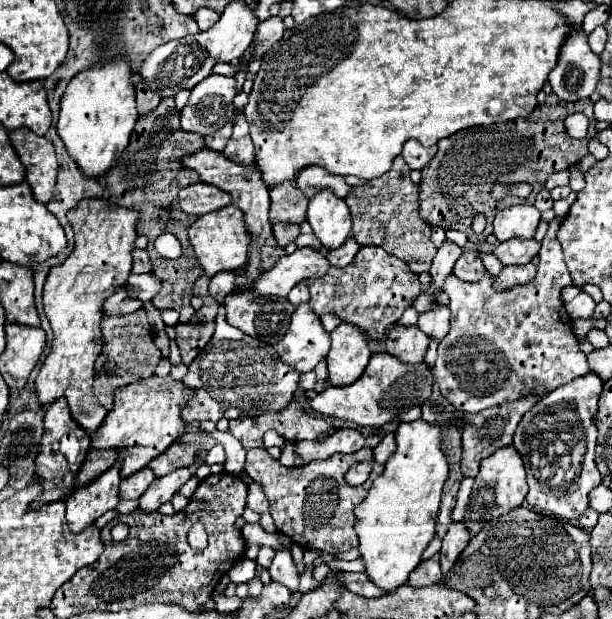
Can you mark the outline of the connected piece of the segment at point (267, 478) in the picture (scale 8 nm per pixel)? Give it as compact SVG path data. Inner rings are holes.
M363 447L355 453L339 453L323 461L313 461L301 467L285 467L277 459L273 459L267 449L251 449L247 451L245 473L263 483L269 503L271 503L271 517L277 525L277 531L289 535L297 545L311 551L325 551L325 553L341 553L349 551L359 545L359 537L355 533L355 507L363 503L367 491L371 489L373 481L383 473L383 467L373 461L373 451ZM359 463L371 463L371 475L365 485L351 487L345 481L347 471Z

